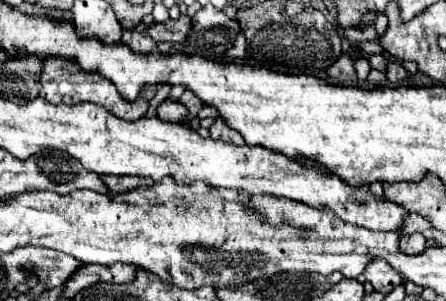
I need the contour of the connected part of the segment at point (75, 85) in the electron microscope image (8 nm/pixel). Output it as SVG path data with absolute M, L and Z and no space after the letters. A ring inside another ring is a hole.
M46 57L42 61L42 97L54 105L76 105L76 103L96 103L102 105L104 109L108 109L110 113L114 113L116 117L122 117L126 121L134 121L140 119L142 115L146 115L148 111L148 103L150 99L156 95L156 87L146 87L146 91L142 91L142 95L138 95L138 99L134 101L126 101L122 99L122 95L118 93L118 89L114 87L114 83L98 73L88 73L82 71L78 67L78 63L74 63L74 59L66 59L66 57Z

